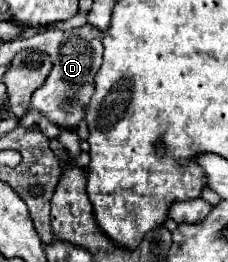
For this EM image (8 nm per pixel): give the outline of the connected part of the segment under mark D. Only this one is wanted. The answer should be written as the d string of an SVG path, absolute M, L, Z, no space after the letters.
M90 24L72 28L66 32L50 30L44 32L44 42L40 42L40 52L46 52L52 60L52 70L44 84L32 94L28 112L40 112L50 122L60 128L76 128L86 114L90 98L94 94L94 78L102 64L102 34Z

